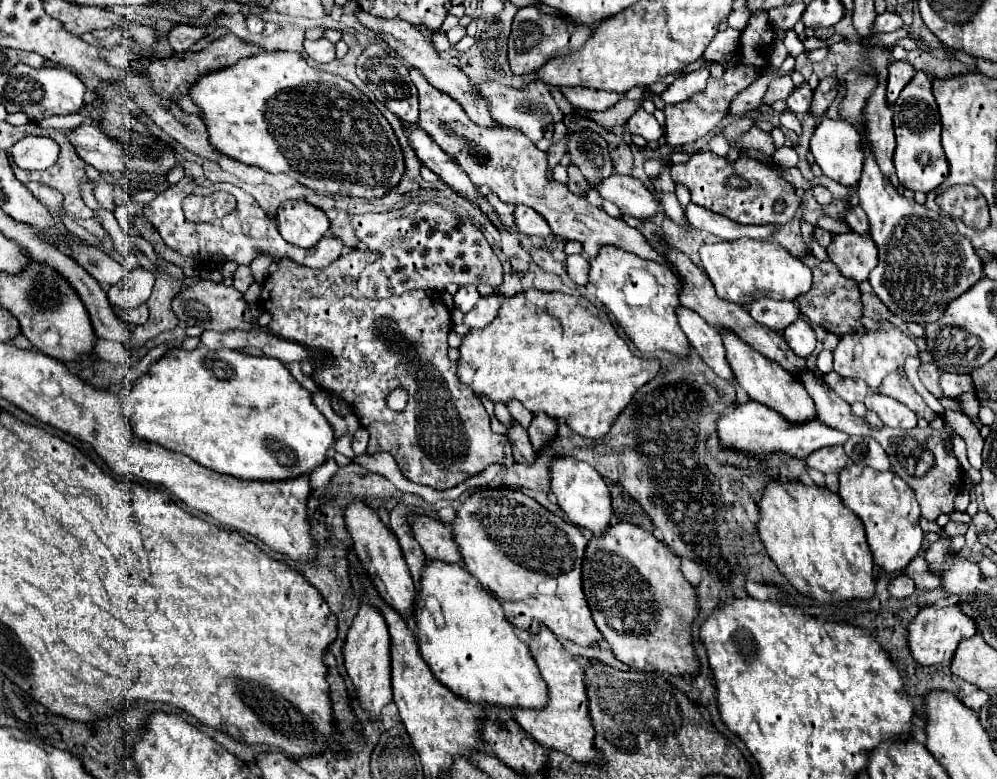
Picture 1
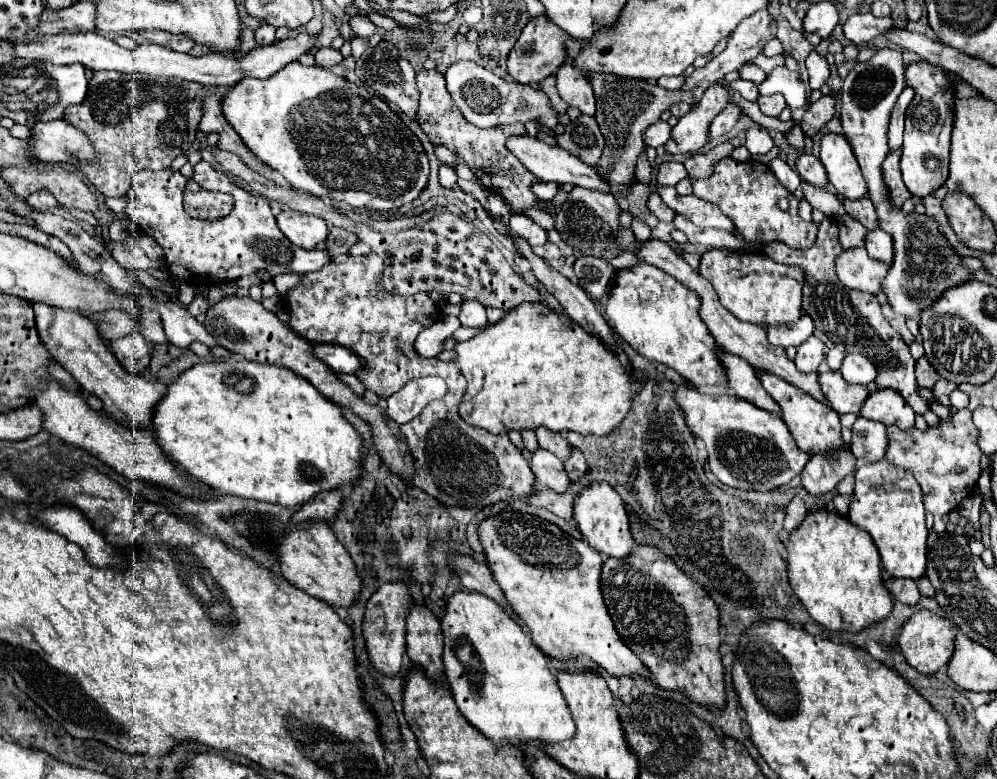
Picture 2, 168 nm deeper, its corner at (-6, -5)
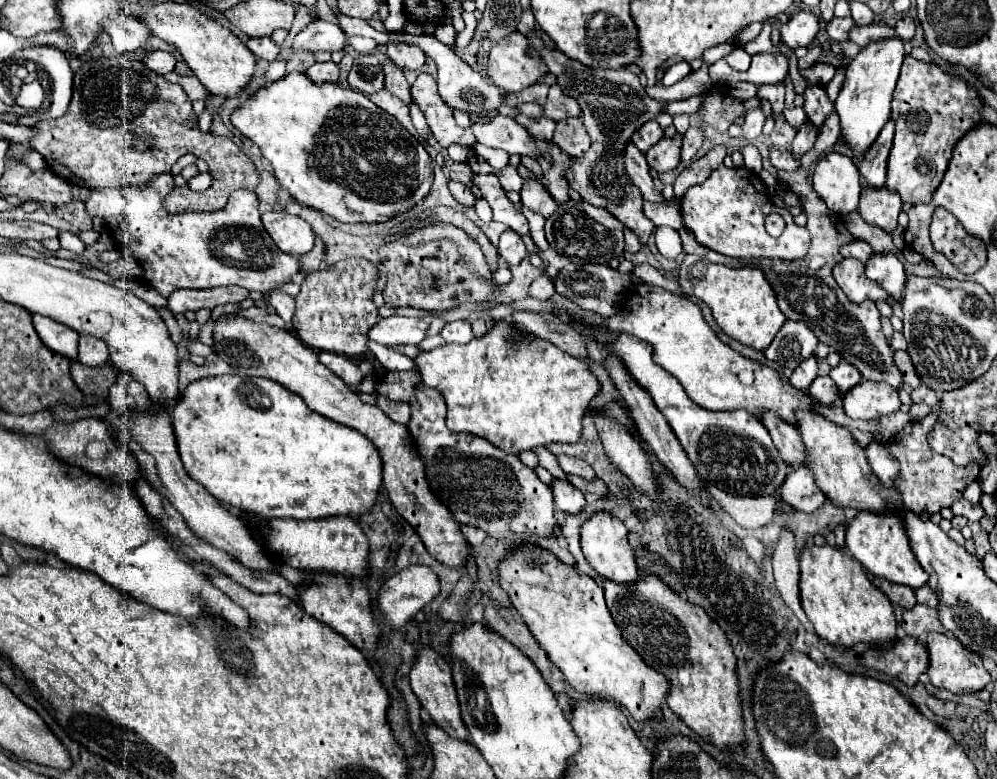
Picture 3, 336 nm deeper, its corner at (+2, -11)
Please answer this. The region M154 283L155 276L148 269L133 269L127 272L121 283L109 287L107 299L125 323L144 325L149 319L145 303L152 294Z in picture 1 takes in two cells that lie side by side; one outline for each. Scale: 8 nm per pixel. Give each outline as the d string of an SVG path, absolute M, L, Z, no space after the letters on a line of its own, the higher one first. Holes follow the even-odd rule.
M148 269L127 272L121 283L109 287L107 299L116 310L131 310L145 304L152 294L155 276Z
M146 304L131 310L117 310L118 316L130 325L144 325L149 319L149 309Z

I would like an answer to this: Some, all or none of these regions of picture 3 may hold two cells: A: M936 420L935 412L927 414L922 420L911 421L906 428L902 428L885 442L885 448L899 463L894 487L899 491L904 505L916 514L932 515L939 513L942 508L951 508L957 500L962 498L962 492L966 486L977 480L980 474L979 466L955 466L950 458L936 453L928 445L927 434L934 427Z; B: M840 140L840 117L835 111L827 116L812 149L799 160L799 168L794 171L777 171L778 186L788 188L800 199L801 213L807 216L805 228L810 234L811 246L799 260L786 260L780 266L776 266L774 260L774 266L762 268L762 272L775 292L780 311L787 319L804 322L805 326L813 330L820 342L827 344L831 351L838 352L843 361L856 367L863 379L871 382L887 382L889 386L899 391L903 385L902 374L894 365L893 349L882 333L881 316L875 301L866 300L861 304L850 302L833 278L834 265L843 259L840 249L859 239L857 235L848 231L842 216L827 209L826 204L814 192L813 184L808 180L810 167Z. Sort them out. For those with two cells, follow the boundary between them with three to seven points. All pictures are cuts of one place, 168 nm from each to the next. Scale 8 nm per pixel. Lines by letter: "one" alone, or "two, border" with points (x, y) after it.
A: one
B: one

